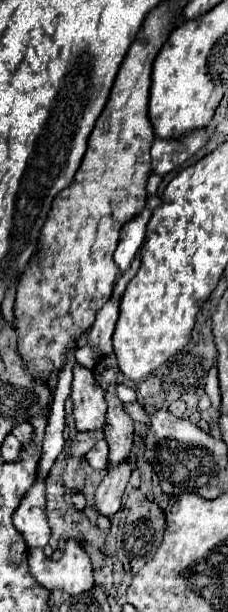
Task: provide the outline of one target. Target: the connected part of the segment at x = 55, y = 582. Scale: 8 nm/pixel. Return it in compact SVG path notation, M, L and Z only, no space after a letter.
M75 539L66 540L64 555L58 561L45 556L41 548L30 549L28 553L30 573L45 589L61 589L69 595L93 589L91 559Z

